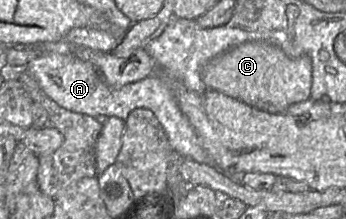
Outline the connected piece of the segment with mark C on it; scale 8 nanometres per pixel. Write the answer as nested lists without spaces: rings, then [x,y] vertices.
[[[252,41],[208,61],[201,70],[201,78],[207,89],[224,93],[270,114],[283,114],[292,104],[310,98],[312,61],[306,55],[290,58],[271,43]]]

